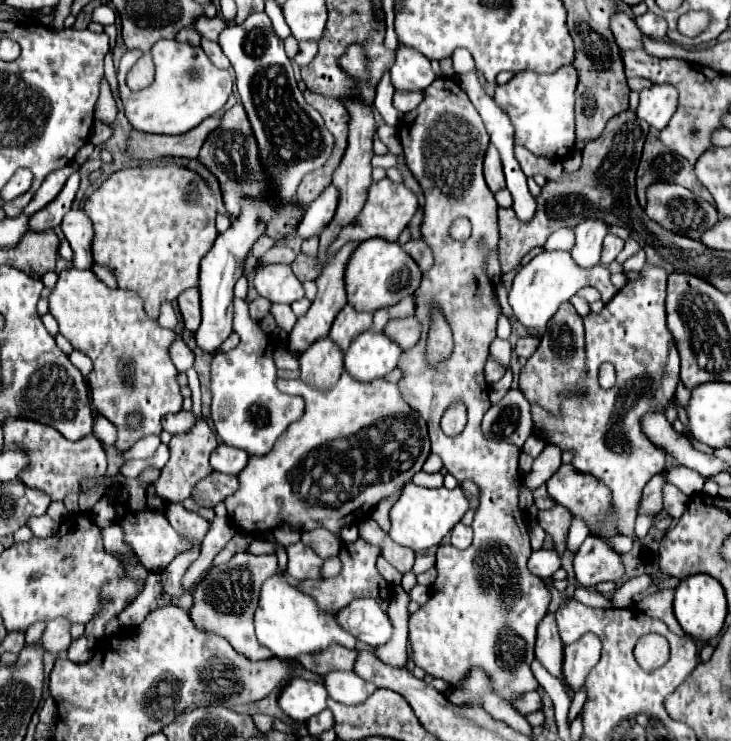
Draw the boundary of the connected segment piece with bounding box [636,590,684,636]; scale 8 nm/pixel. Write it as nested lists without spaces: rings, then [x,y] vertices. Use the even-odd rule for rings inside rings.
[[[662,590],[654,592],[648,598],[642,598],[636,606],[640,606],[642,612],[646,612],[652,618],[662,620],[674,634],[684,636],[684,630],[680,628],[674,612],[672,612],[672,600],[674,600],[674,590]]]

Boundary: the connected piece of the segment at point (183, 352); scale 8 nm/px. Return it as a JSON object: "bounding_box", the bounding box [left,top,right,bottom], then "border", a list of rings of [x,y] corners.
{"bounding_box":[170,340,194,374],"border":[[[178,340],[178,344],[170,350],[170,358],[174,360],[174,366],[182,374],[186,374],[194,366],[194,352],[182,340]]]}

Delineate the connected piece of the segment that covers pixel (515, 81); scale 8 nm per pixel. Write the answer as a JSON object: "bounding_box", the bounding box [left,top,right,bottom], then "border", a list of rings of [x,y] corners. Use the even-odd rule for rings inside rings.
{"bounding_box":[494,66,576,160],"border":[[[562,66],[550,74],[538,74],[526,70],[518,72],[510,82],[498,86],[494,100],[508,112],[516,130],[514,136],[516,144],[522,144],[536,156],[560,160],[572,150],[576,142],[574,90],[576,90],[574,66]]]}

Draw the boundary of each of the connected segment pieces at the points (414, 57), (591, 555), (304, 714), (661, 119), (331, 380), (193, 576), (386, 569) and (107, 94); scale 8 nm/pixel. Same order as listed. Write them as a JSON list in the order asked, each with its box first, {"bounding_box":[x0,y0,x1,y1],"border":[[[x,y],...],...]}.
[{"bounding_box":[390,46,436,92],"border":[[[398,46],[396,62],[390,70],[390,80],[396,92],[412,92],[412,90],[424,90],[432,80],[436,78],[430,60],[422,56],[420,52],[414,52],[412,48]]]},{"bounding_box":[574,536,626,586],"border":[[[588,536],[574,558],[576,580],[582,586],[596,586],[600,582],[622,582],[626,568],[622,556],[596,536]]]},{"bounding_box":[278,678,328,722],"border":[[[292,678],[278,698],[278,706],[294,720],[306,722],[328,708],[328,692],[318,680]]]},{"bounding_box":[636,84,678,130],"border":[[[652,84],[640,92],[640,106],[636,110],[636,116],[640,120],[646,120],[656,130],[662,130],[670,122],[676,104],[678,94],[674,88],[670,88],[670,84]]]},{"bounding_box":[300,336,344,388],"border":[[[328,336],[300,354],[300,378],[314,388],[330,388],[344,372],[344,352]]]},{"bounding_box":[182,516,236,592],"border":[[[216,516],[210,524],[208,534],[202,540],[202,550],[200,550],[200,558],[196,562],[190,564],[190,568],[186,570],[184,578],[182,578],[182,590],[184,592],[192,592],[192,588],[200,582],[200,576],[212,566],[214,556],[232,540],[232,536],[236,534],[234,524],[230,524],[228,518],[220,518]]]},{"bounding_box":[378,556,402,584],"border":[[[382,556],[378,558],[378,572],[386,578],[386,582],[390,582],[390,584],[400,584],[400,580],[402,580],[402,574],[394,568],[394,566],[390,566]]]},{"bounding_box":[96,82,118,124],"border":[[[102,82],[102,92],[100,92],[100,98],[98,98],[98,104],[96,104],[96,122],[114,124],[116,114],[118,114],[118,108],[116,108],[116,100],[112,96],[110,84]]]}]

